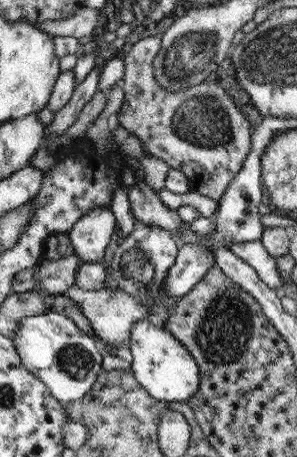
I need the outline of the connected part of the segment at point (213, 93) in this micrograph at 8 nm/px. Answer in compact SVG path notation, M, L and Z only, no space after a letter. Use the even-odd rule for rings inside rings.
M157 34L139 40L129 51L121 54L124 59L125 99L118 112L118 122L142 141L144 154L160 158L170 168L184 172L190 190L218 201L224 191L228 190L234 175L244 166L248 151L252 149L250 120L231 102L230 96L215 77L182 91L168 91L160 87L155 78L155 56L159 54L160 46L161 37Z

